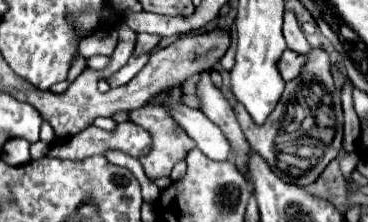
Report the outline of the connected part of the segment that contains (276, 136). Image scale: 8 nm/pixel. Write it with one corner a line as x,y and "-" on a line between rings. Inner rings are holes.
311,48
311,52
305,54
305,58
307,62
303,64
299,76
285,82
283,96
279,98
277,106
261,126
257,126
251,120
243,104
235,102
235,116
251,148
257,154
261,154
267,160
267,164
271,164
275,174
279,174
283,180
291,184
311,184
323,172
323,168
333,158
337,158
339,148
343,144
343,110
341,110
339,90
335,88
331,76
329,56
323,48
-
309,116
313,116
315,120
315,126
311,128
309,124
305,124
-
315,116
325,116
325,118
315,118

